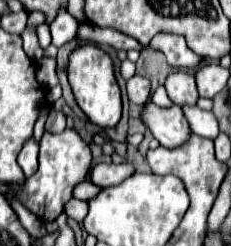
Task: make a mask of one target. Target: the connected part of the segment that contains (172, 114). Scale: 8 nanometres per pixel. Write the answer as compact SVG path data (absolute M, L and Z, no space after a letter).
M147 101L141 109L141 121L151 131L151 135L163 147L169 147L169 149L183 145L191 135L189 123L183 117L183 111L179 105L159 107Z

